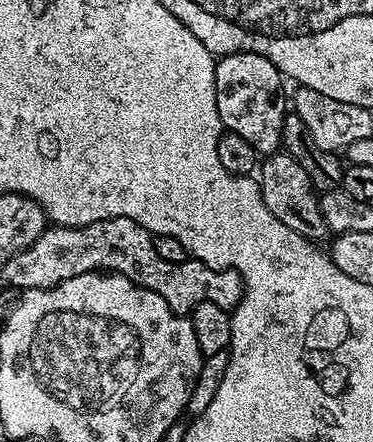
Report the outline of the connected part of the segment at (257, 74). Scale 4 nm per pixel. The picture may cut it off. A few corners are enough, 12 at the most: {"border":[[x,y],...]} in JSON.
{"border":[[259,53],[215,63],[224,130],[280,152],[285,84]]}

